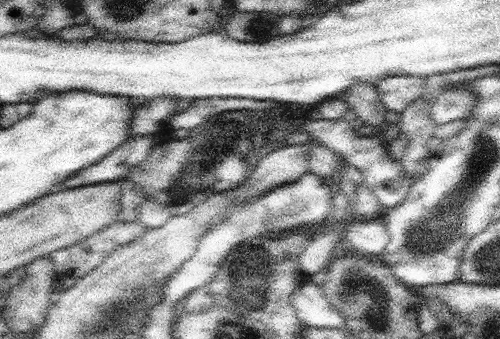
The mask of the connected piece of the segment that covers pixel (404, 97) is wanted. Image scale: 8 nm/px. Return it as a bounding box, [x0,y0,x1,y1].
[376,75,428,114]

